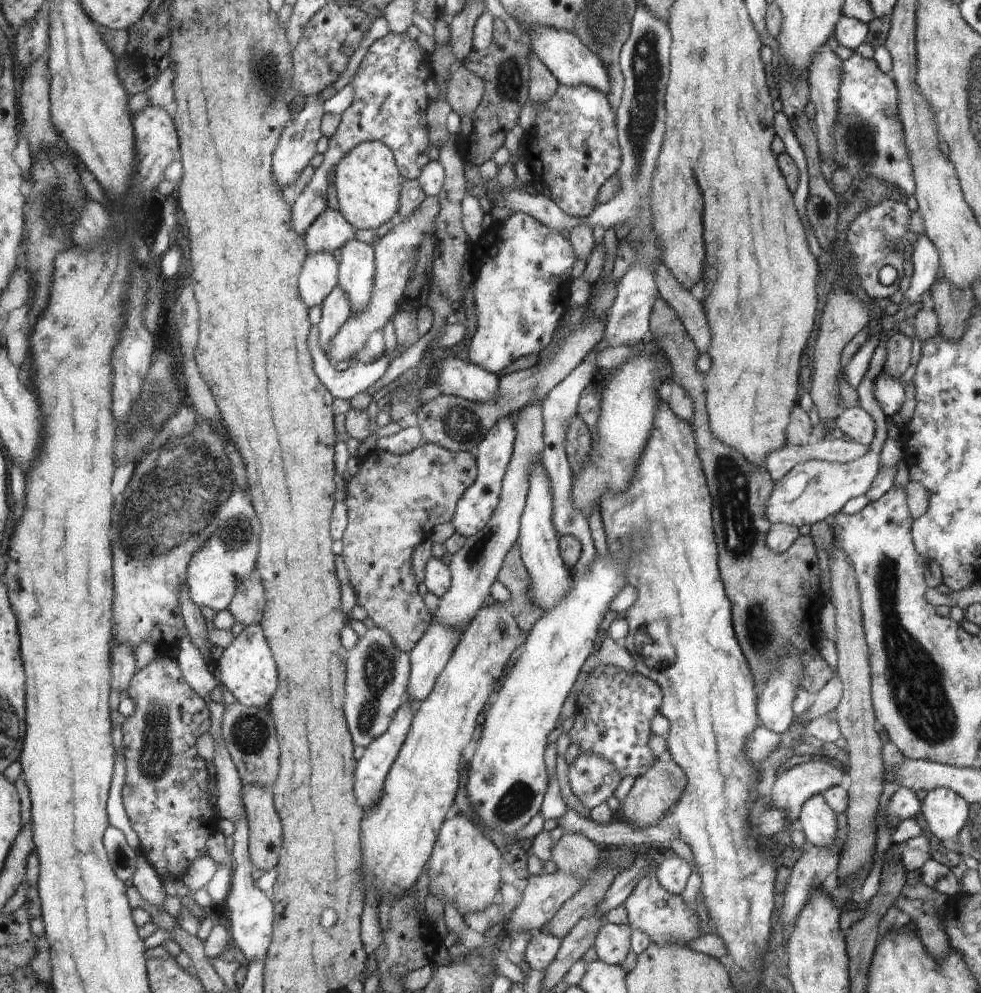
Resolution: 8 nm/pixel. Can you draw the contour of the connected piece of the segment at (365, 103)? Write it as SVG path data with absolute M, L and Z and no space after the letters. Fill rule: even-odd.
M388 33L377 39L368 48L354 78L355 95L352 104L342 113L342 119L336 133L329 138L328 149L322 161L312 174L310 183L291 206L293 229L304 236L313 222L328 207L327 193L328 174L336 170L338 161L346 153L356 148L361 142L380 141L386 143L392 151L402 176L406 180L414 180L421 176L421 170L428 162L426 146L428 146L427 122L424 112L428 106L428 96L424 90L424 82L430 78L431 68L420 52L417 39L409 38L406 33L397 35Z

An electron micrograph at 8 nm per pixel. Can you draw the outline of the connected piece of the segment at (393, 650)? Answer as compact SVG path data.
M381 628L367 629L364 637L359 637L358 642L350 649L346 670L344 713L349 730L352 732L354 742L366 748L375 738L386 732L392 722L398 707L406 698L409 690L410 674L412 674L412 661L409 654L402 651L392 639L392 636Z

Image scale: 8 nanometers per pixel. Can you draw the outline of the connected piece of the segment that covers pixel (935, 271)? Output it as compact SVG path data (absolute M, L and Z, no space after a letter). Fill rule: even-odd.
M925 234L918 235L916 240L912 241L909 256L914 271L905 297L908 299L908 304L913 304L914 310L920 307L922 294L936 282L941 272L941 266L938 249Z

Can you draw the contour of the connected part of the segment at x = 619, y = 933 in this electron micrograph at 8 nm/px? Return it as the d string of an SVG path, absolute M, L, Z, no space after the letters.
M604 923L597 932L594 947L602 962L622 966L631 948L631 926L628 923Z

